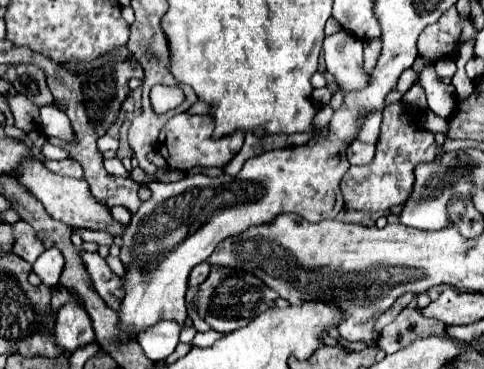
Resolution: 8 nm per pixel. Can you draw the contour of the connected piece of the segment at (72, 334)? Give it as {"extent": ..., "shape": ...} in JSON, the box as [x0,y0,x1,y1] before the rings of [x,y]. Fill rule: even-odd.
{"extent":[54,297,94,353],"shape":[[[72,297],[70,303],[60,307],[56,323],[54,323],[54,341],[64,353],[74,353],[78,347],[84,347],[94,341],[92,321],[88,313],[80,307],[80,301]]]}

